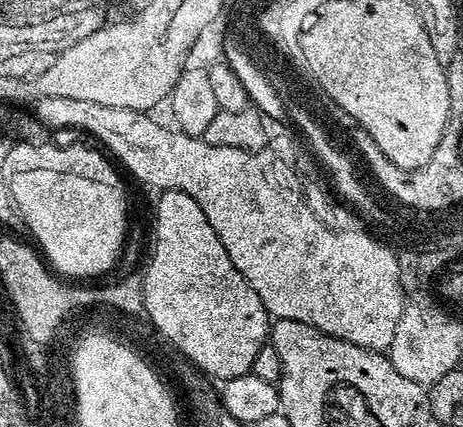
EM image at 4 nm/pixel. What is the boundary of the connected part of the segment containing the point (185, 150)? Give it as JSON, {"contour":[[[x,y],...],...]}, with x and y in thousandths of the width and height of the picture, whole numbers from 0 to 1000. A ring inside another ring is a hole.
{"contour":[[[89,225],[86,234],[80,274],[102,300],[162,297],[168,307],[188,307],[302,426],[341,438],[343,450],[406,452],[406,461],[441,489],[441,508],[449,508],[449,527],[458,527],[467,555],[475,555],[501,621],[510,621],[536,667],[544,667],[592,747],[657,752],[657,761],[674,761],[704,785],[790,813],[797,822],[832,824],[847,808],[847,780],[855,780],[855,752],[864,752],[873,717],[864,639],[853,635],[851,607],[816,571],[782,560],[782,550],[765,550],[765,560],[756,560],[756,550],[747,550],[747,560],[739,560],[739,550],[713,550],[713,541],[644,475],[644,457],[635,457],[618,429],[600,429],[600,419],[583,410],[583,400],[600,400],[600,382],[566,372],[551,354],[449,340],[432,321],[402,316],[374,295],[348,297],[337,281],[322,279],[322,267],[285,255],[145,227],[102,232]]]}

